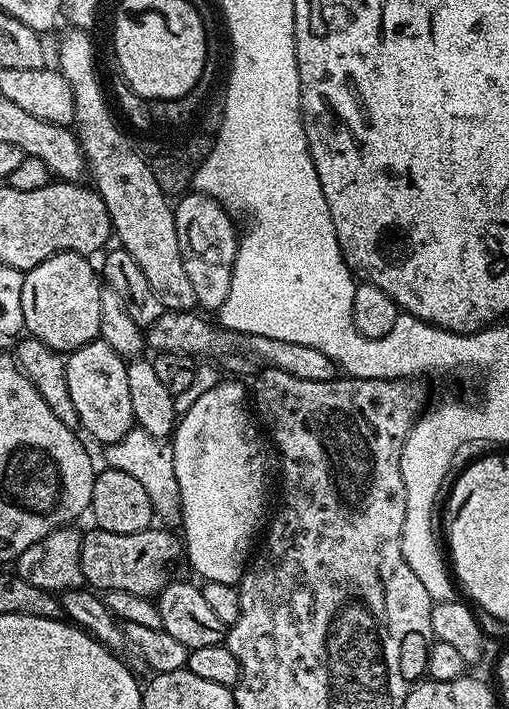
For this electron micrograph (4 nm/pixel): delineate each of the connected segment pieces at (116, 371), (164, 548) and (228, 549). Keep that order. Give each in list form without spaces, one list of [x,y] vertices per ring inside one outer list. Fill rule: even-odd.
[[[97,338],[86,346],[67,353],[64,365],[70,402],[74,402],[74,410],[78,410],[80,428],[88,431],[101,446],[121,440],[134,427],[125,357],[110,350],[104,340]]]
[[[159,526],[142,530],[138,534],[110,534],[106,530],[93,527],[92,532],[83,533],[80,565],[85,585],[93,589],[126,590],[130,594],[155,597],[173,579],[172,571],[182,560],[182,544]]]
[[[236,380],[215,384],[205,388],[194,406],[179,417],[170,440],[174,454],[174,474],[178,478],[180,491],[178,509],[184,515],[182,544],[186,549],[186,564],[188,560],[189,566],[200,575],[201,581],[239,585],[254,548],[252,539],[261,535],[270,516],[270,508],[269,512],[267,508],[270,448],[254,419],[249,389],[245,385],[243,388]]]

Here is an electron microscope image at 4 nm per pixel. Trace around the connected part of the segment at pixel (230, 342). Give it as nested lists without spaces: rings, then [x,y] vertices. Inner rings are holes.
[[[165,311],[152,324],[147,327],[145,333],[145,343],[149,349],[156,352],[186,353],[196,358],[204,354],[212,356],[222,356],[230,354],[240,348],[244,356],[249,356],[252,360],[257,360],[264,368],[277,368],[286,370],[286,374],[294,374],[294,378],[306,378],[306,382],[326,382],[335,380],[338,376],[336,362],[326,358],[322,350],[314,350],[312,346],[298,346],[298,342],[282,342],[278,338],[262,338],[261,336],[240,335],[226,328],[221,328],[217,323],[212,323],[200,318],[195,311],[190,312],[169,312]]]

